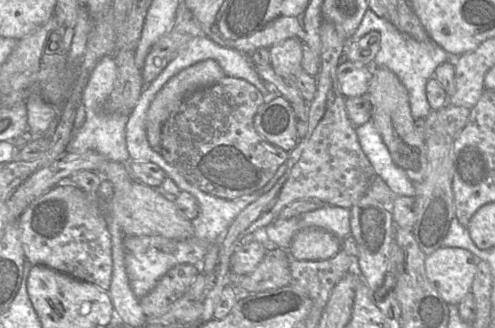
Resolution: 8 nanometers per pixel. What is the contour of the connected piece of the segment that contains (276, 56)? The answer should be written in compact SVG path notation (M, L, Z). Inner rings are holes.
M288 38L269 49L270 65L276 74L297 77L301 71L303 43L298 38Z

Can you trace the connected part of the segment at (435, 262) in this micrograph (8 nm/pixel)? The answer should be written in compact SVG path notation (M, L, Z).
M441 246L425 259L428 280L448 305L457 305L470 292L479 258L468 250Z

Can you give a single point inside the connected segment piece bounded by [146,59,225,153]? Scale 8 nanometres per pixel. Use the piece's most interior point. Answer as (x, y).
(207, 72)

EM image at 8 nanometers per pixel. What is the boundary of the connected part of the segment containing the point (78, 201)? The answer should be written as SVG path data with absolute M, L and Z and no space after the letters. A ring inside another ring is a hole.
M70 182L60 183L36 198L18 218L20 239L26 260L41 264L78 280L109 291L113 274L112 242L105 219L100 214L95 194L88 194Z

